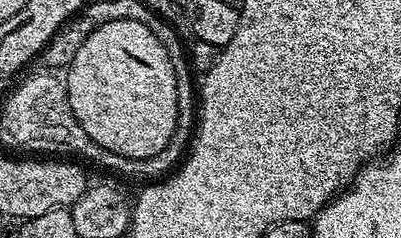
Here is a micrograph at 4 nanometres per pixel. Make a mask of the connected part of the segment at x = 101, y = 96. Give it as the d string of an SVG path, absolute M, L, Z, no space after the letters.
M112 19L112 23L96 27L96 31L84 39L80 51L76 51L76 59L72 59L65 74L68 103L72 103L80 127L84 127L86 134L100 143L100 147L116 155L148 159L156 155L156 151L164 151L172 135L177 133L178 84L174 68L164 43L144 27L144 23L136 23L136 19Z

